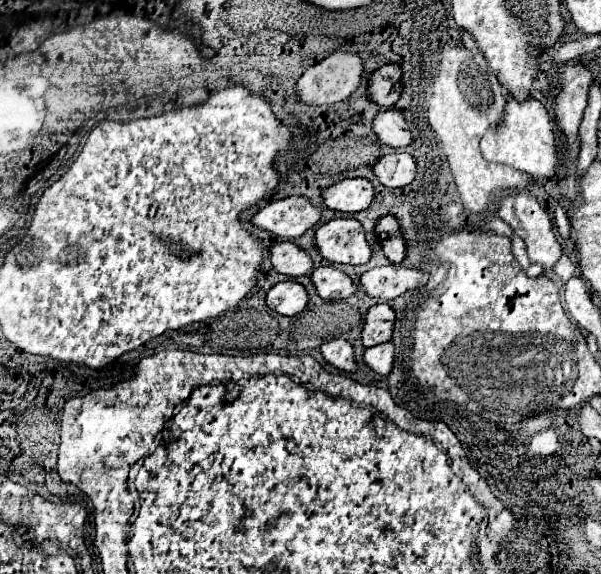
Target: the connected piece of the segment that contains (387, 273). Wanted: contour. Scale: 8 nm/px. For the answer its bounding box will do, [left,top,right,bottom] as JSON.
[359,265,429,303]

